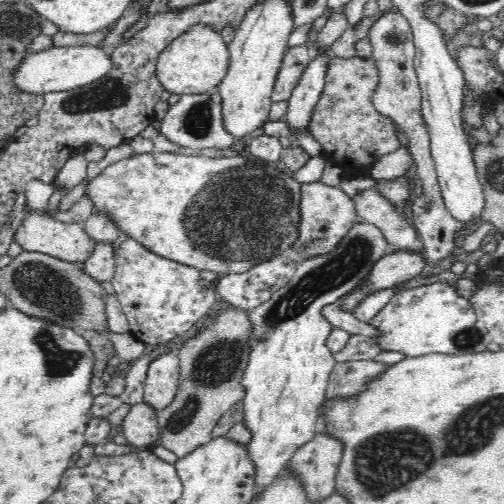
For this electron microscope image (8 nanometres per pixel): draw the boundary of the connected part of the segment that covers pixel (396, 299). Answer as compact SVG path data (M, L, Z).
M448 278L420 285L391 296L380 312L365 322L376 332L374 340L381 352L398 352L404 356L425 354L478 354L487 350L491 339L467 298L456 291Z

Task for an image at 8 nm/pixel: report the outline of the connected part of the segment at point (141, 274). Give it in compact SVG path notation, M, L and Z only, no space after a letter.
M130 237L114 248L113 263L115 275L111 280L112 288L121 308L124 309L128 330L136 340L145 344L161 345L182 336L220 303L220 299L215 295L215 283L205 284L197 268L155 255Z

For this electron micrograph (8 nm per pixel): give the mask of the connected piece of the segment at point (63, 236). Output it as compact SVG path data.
M46 210L30 214L25 212L25 218L21 226L13 232L14 242L26 252L40 252L48 256L54 256L58 260L70 263L84 262L95 249L95 242L92 242L84 232L82 223L61 222L54 215L46 213Z

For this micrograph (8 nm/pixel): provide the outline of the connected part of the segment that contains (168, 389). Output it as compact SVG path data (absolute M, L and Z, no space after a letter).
M176 353L158 356L147 366L143 404L154 408L154 412L168 407L176 396L179 378L179 358Z

